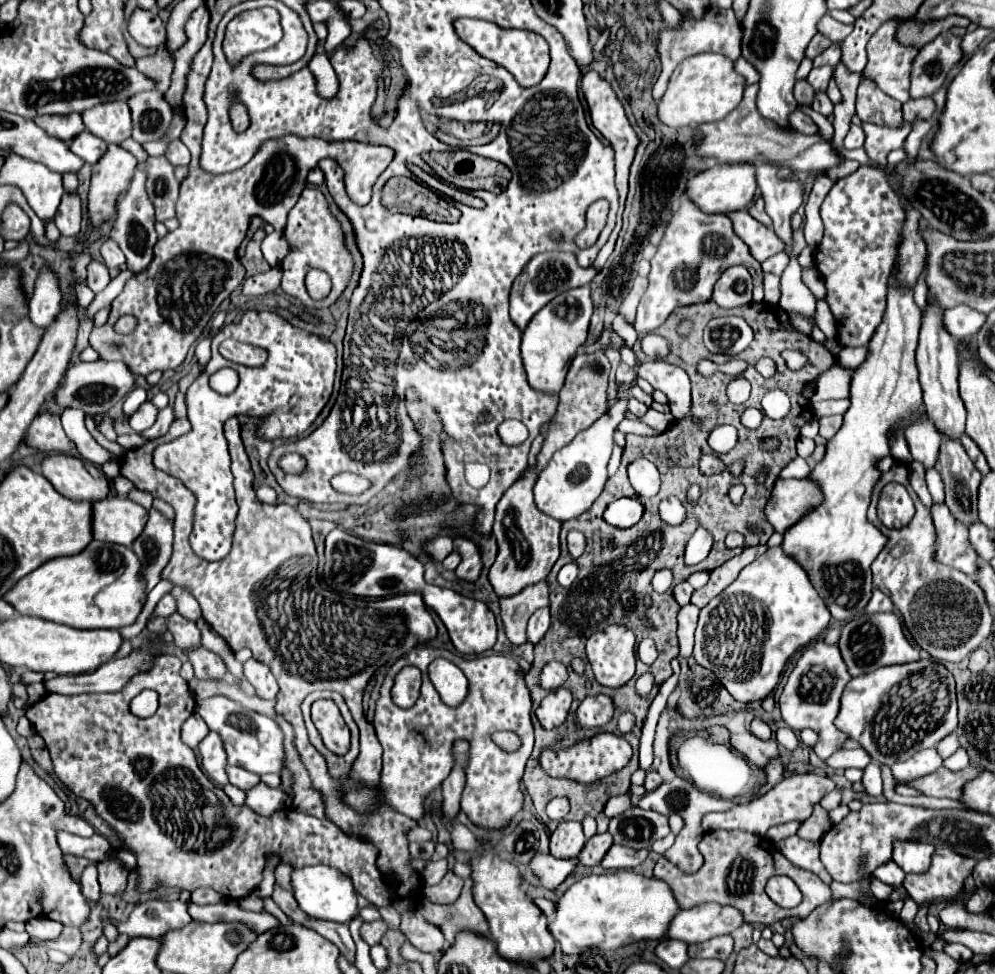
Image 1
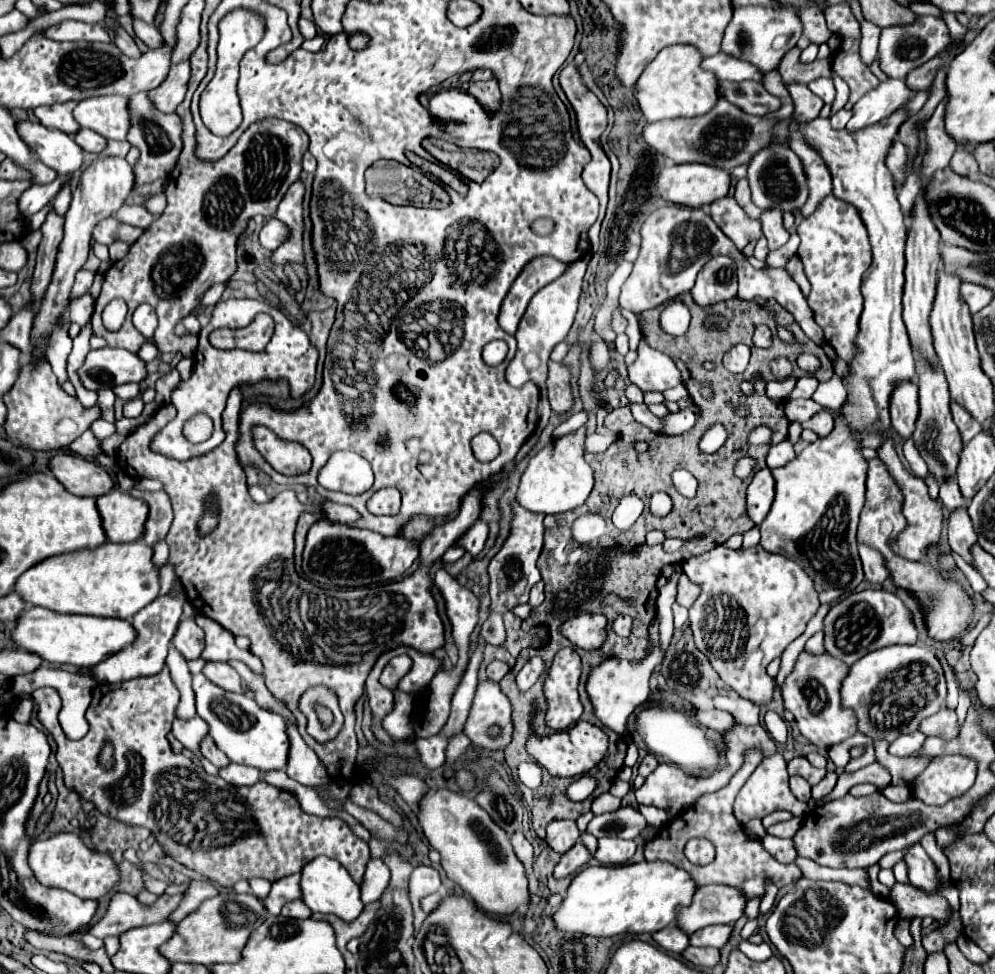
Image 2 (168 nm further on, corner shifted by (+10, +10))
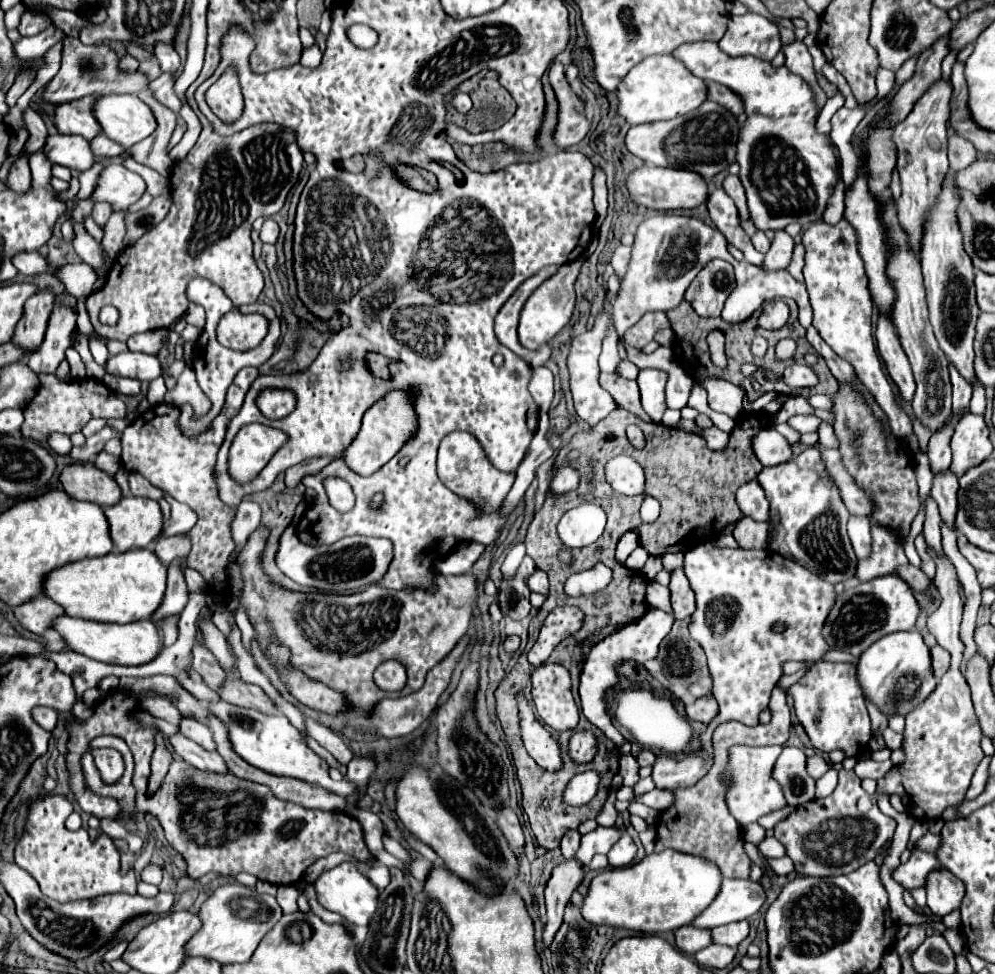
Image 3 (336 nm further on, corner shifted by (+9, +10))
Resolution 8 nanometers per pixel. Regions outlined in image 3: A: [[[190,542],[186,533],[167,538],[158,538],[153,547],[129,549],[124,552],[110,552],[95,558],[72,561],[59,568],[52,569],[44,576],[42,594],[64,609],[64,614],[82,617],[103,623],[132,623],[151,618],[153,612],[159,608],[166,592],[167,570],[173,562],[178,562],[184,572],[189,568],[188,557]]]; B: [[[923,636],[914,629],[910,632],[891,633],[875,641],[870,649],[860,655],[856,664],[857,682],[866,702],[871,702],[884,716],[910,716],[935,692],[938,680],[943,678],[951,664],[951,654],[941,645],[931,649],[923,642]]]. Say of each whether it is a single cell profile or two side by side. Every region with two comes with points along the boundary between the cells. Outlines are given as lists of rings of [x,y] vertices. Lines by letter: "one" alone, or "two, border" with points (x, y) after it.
A: two, border (152, 547), (151, 549), (154, 554), (167, 568)
B: two, border (930, 649), (933, 674), (938, 679)

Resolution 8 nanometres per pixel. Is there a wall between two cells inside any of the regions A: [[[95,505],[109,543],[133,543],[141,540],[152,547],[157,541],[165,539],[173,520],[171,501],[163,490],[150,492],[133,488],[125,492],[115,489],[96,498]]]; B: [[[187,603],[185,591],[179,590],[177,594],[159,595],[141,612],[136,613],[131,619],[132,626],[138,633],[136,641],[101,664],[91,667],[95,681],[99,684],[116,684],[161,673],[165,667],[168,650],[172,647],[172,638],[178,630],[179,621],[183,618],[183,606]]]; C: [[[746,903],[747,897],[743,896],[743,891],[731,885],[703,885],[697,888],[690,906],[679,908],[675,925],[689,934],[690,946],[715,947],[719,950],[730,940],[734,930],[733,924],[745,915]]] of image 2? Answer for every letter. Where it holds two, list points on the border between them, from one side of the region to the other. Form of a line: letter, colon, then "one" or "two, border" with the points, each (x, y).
A: two, border (126, 492), (134, 497), (141, 498), (148, 506), (148, 515), (144, 523), (141, 539)
B: one
C: two, border (732, 924), (709, 924), (689, 934)

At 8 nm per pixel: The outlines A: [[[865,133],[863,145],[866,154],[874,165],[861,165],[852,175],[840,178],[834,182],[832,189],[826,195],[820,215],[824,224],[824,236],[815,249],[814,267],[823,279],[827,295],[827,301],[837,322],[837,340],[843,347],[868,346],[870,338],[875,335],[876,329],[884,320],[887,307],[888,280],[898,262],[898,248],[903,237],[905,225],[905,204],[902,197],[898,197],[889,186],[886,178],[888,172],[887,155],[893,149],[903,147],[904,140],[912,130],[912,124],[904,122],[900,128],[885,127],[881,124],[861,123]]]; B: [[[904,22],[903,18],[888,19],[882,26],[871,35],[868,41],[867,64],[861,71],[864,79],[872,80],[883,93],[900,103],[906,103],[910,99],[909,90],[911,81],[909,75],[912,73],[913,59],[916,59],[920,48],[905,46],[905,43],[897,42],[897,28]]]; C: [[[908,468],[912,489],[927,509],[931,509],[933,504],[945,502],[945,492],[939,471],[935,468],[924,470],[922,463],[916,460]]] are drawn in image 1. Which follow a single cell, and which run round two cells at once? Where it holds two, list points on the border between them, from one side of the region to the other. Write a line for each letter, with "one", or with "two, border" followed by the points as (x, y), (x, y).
A: one
B: one
C: two, border (925, 470), (924, 481), (933, 503)

